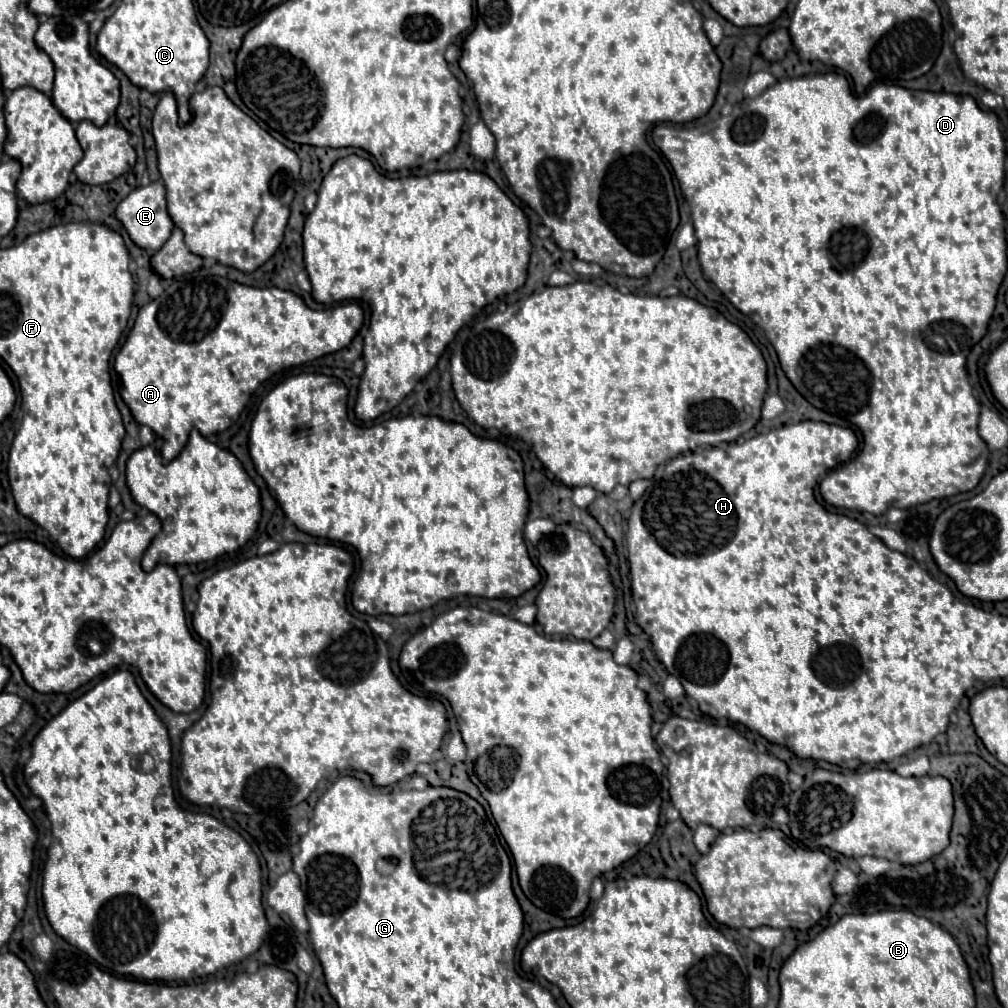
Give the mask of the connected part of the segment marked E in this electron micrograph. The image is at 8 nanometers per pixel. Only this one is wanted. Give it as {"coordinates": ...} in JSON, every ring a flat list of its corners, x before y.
{"coordinates":[[161,180,151,182,149,186,141,186,135,188,127,198,123,198,119,202,119,206,115,208,115,216,117,220,123,224,123,228,127,230,129,238,143,250,151,250,157,252,171,236,173,232,173,222,167,214,167,202,165,202,165,186]]}

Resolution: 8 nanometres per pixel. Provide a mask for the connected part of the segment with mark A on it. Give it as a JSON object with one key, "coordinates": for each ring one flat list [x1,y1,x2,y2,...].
{"coordinates":[[195,272,195,274,187,274,183,278,177,278,159,298,151,300,149,304,145,304,139,310,135,326,131,328,125,344,121,346,121,350,115,356,113,368,121,376,121,398,123,398,123,402,129,406,133,418,141,426,149,426,159,438,163,438,161,458,163,458,163,464,169,464,183,450,183,446,185,446,185,442,189,438,189,432,193,428,197,428,203,436,209,436,209,434,225,430,233,420,239,418,239,414,245,408,247,400,251,398,251,394,257,390,257,386,261,382,265,382,267,378,271,378,279,370,285,370,285,368,291,368,291,366,299,366,299,364,305,364,309,360,315,360,315,358,321,358,325,354,333,354,333,352,345,348,353,340,353,336,361,328,361,324,363,324,363,310,361,310,361,306,357,306,353,302,339,304,339,306,327,308,327,310,311,310,311,308,305,306,305,302,299,296,295,296,293,292,287,292,287,290,279,290,279,288,251,288,251,286,243,286,243,284,231,282,227,278,221,278,221,276,205,276,205,274,197,274]]}

